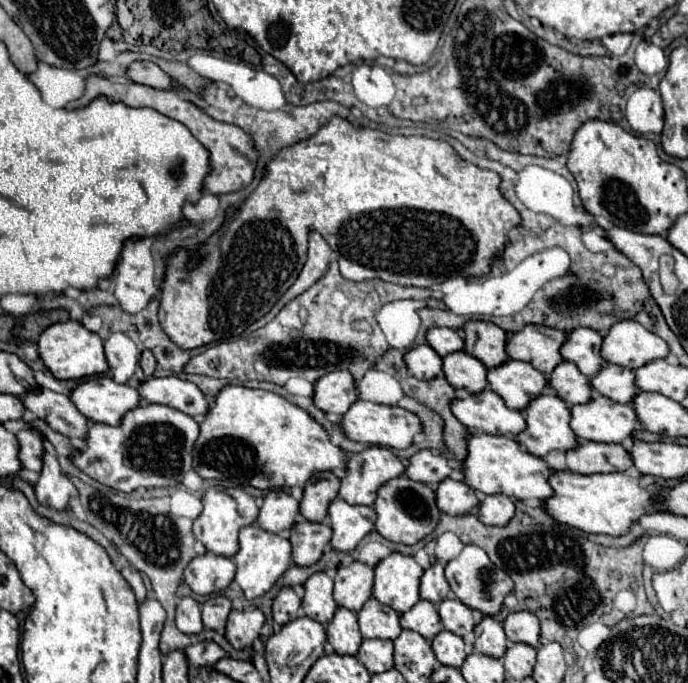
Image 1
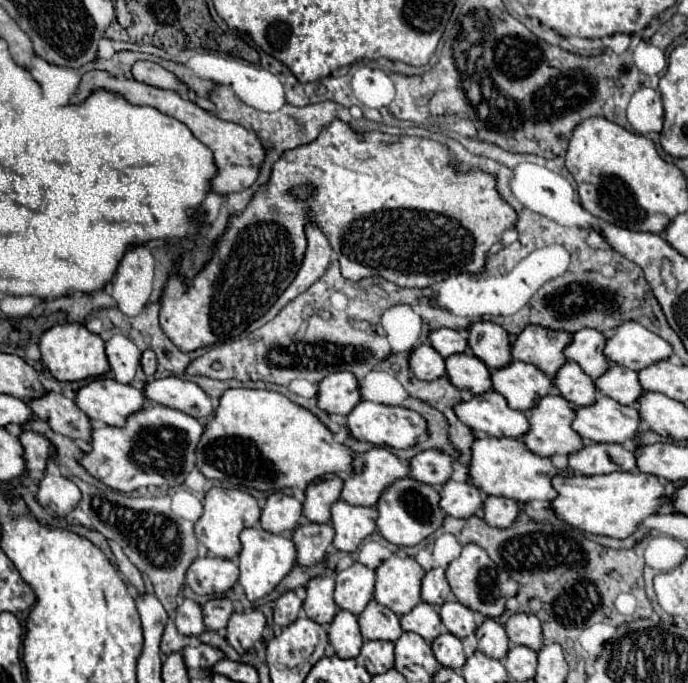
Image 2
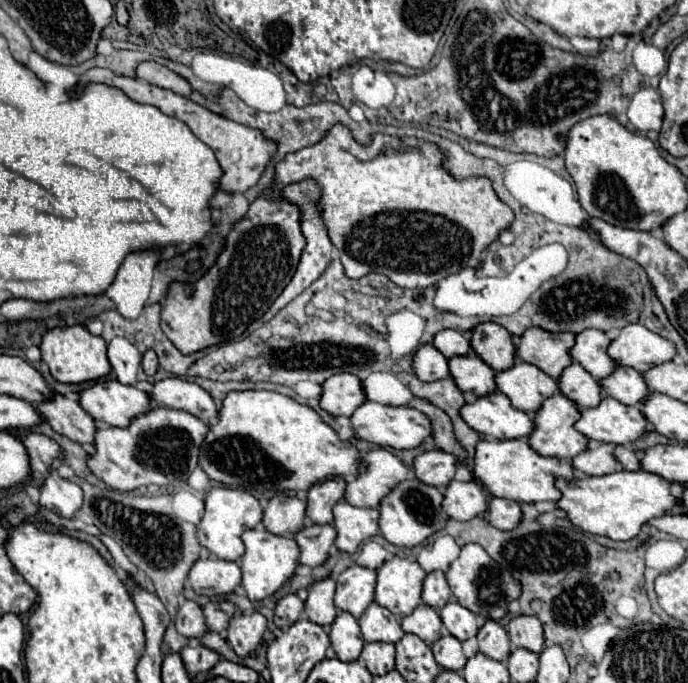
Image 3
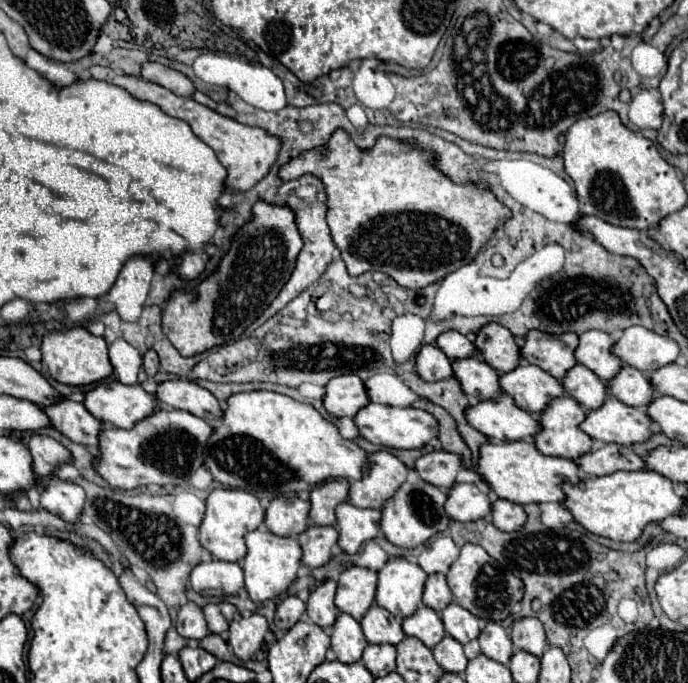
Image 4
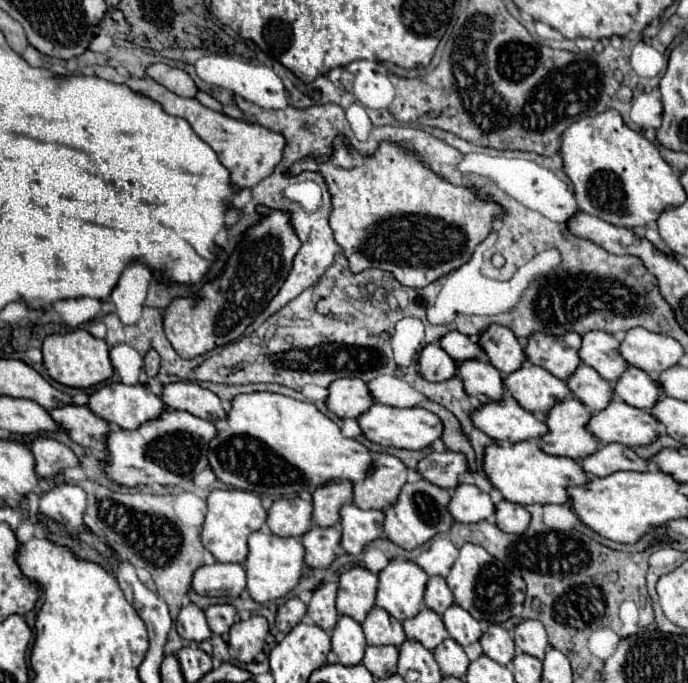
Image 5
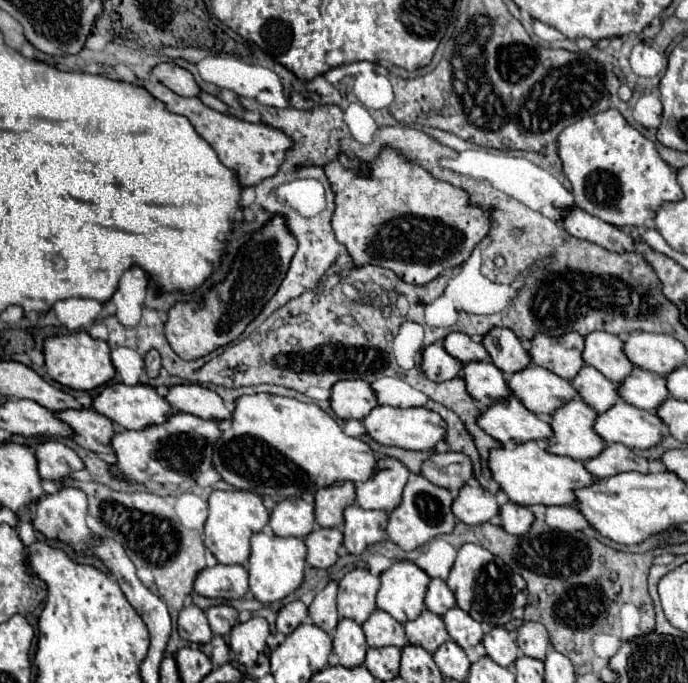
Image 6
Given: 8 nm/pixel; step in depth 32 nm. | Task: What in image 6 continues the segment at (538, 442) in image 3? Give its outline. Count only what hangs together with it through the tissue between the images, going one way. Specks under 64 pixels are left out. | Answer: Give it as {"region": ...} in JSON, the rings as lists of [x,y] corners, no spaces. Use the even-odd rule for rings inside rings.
{"region":[[[570,400],[552,416],[554,436],[548,440],[548,452],[570,456],[574,460],[592,460],[600,456],[606,442],[592,428],[598,412],[584,400]]]}

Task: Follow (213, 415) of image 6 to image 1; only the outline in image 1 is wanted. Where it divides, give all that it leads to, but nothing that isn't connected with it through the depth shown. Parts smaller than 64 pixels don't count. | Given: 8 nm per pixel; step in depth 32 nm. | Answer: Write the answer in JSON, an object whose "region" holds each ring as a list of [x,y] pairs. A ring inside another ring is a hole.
{"region":[[[166,376],[166,378],[150,378],[142,382],[138,388],[142,402],[150,404],[164,404],[170,408],[176,408],[192,418],[204,418],[208,414],[210,402],[206,400],[204,392],[188,380],[182,380],[178,376]]]}

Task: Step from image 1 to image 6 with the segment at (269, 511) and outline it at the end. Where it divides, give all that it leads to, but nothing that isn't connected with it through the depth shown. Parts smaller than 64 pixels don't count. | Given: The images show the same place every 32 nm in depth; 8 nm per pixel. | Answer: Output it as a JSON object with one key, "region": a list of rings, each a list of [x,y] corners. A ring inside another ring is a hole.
{"region":[[[302,498],[282,500],[276,504],[270,516],[270,528],[276,536],[296,536],[306,538],[314,528],[314,506]]]}

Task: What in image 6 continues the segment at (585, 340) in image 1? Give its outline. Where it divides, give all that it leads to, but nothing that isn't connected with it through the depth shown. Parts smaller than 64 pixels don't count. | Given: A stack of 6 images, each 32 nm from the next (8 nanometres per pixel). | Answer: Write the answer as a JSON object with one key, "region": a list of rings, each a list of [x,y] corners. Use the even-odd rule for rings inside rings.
{"region":[[[592,332],[586,336],[586,348],[584,348],[584,362],[600,370],[608,380],[622,384],[632,368],[636,368],[624,352],[624,342],[608,332]]]}

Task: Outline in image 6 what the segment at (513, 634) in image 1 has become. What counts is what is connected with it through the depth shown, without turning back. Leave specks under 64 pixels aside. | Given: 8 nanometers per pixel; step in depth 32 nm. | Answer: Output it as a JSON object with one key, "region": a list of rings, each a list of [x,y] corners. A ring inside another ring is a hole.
{"region":[[[524,622],[516,630],[516,642],[524,656],[530,656],[536,660],[544,660],[544,656],[550,650],[548,632],[540,622]]]}

